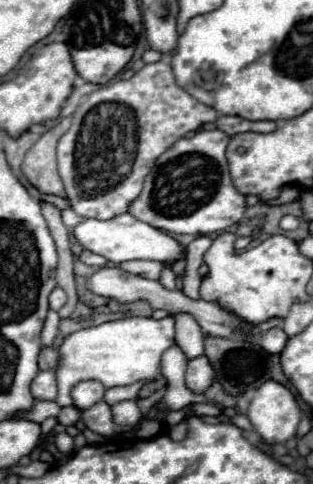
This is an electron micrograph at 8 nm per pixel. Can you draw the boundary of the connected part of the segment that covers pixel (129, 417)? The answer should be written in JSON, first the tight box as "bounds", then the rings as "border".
{"bounds":[113,400,143,426],"border":[[[133,400],[127,402],[119,402],[113,406],[113,420],[117,426],[125,426],[125,424],[137,424],[143,418],[143,414],[139,412],[137,404]]]}

